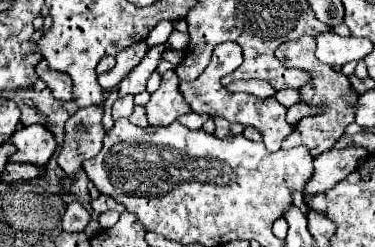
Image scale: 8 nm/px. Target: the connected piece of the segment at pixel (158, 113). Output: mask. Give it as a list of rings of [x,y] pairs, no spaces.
[[[166,71],[162,75],[160,89],[152,93],[150,103],[146,105],[150,125],[170,125],[180,115],[186,115],[192,111],[188,103],[184,103],[184,97],[178,91],[178,83],[180,81],[174,71]]]

